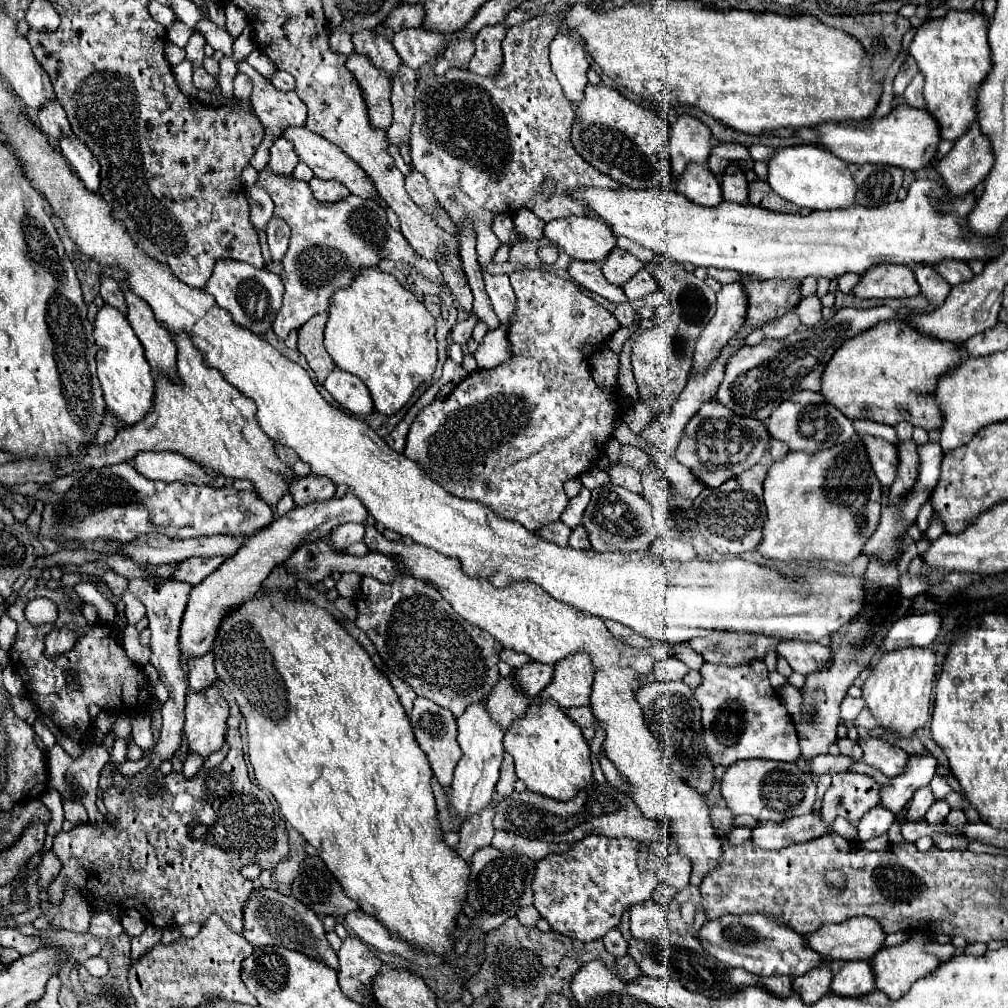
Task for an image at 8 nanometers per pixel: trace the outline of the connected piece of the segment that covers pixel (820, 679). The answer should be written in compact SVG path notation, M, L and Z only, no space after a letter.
M871 591L867 593L863 607L857 617L853 617L845 627L835 631L831 641L831 657L825 669L807 677L803 687L803 705L801 705L801 719L795 723L797 737L801 745L801 755L811 759L815 755L827 753L827 747L837 739L837 725L839 725L839 705L847 695L847 689L853 685L855 677L871 665L871 659L889 631L889 627L907 615L911 601L901 597L897 591Z

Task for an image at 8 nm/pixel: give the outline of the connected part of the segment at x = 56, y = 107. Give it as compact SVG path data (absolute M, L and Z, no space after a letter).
M49 99L49 103L43 103L43 107L39 109L39 127L53 141L57 141L61 135L71 133L67 115L65 115L63 107L55 99Z

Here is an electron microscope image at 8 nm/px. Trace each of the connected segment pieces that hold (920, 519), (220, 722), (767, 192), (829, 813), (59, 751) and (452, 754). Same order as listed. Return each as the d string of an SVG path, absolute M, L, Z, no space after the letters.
M927 501L927 503L922 505L921 511L919 511L919 515L915 521L919 531L921 531L923 535L927 533L929 525L931 525L931 517L933 517L933 509L931 509L931 505L929 505L929 501Z
M217 685L203 693L189 693L183 727L189 753L203 759L207 759L211 753L217 753L225 743L227 717L229 707Z
M755 179L755 181L749 183L749 203L763 207L763 209L779 211L779 213L809 213L809 209L803 211L797 205L781 199L777 193L771 191L767 181L763 181L763 179Z
M835 773L833 783L821 801L821 821L833 827L837 817L845 817L857 827L861 815L879 803L879 783L867 775Z
M55 743L49 751L47 751L47 769L49 769L49 783L61 793L63 799L77 799L85 805L87 813L89 813L89 823L93 825L105 825L107 819L97 811L95 807L95 799L97 799L97 781L101 775L103 765L109 761L109 751L105 745L97 745L91 749L85 749L81 753L79 759L73 759L65 753L65 749Z
M417 697L413 701L413 711L411 711L409 719L411 719L413 731L415 731L415 739L417 739L419 747L425 751L425 755L427 755L427 759L431 763L433 775L437 777L437 781L443 787L449 787L451 779L453 779L453 769L455 769L455 765L459 763L459 759L463 755L457 741L455 741L455 737L457 737L455 717L449 713L449 709L443 709L443 707L435 705L433 701L425 699L425 697Z

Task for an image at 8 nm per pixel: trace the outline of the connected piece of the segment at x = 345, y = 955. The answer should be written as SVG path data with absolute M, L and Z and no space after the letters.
M349 935L341 949L337 951L339 957L339 985L343 993L365 1005L367 993L371 993L371 979L379 973L381 961L375 957L375 953L355 935Z

